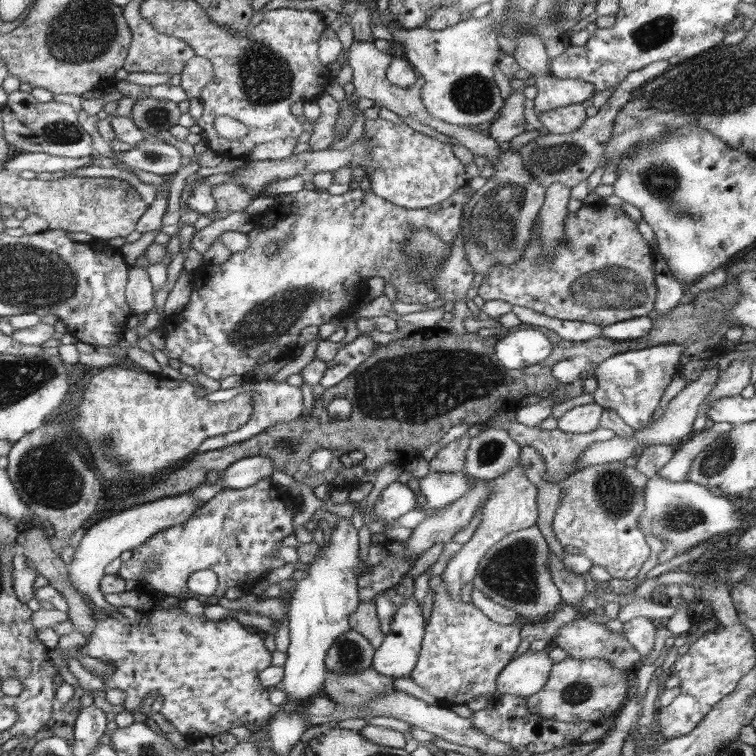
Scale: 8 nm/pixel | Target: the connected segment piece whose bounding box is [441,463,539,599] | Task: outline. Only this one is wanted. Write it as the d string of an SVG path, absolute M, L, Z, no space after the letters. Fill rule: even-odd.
M520 463L506 475L494 479L493 483L495 484L494 489L490 492L490 496L481 510L480 524L470 540L463 544L462 549L450 559L441 574L442 580L448 587L448 593L454 599L462 597L462 586L474 580L480 561L489 548L510 533L536 525L539 514L536 505L538 489L528 480Z

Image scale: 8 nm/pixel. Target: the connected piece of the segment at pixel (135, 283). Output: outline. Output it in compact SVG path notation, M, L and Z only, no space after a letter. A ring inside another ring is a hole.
M133 265L127 282L127 300L131 303L132 314L144 314L152 310L156 293L148 272Z

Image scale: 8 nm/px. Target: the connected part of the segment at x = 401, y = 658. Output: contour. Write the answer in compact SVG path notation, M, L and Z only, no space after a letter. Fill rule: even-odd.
M413 595L404 599L404 603L398 606L391 622L388 633L380 646L375 649L374 667L378 673L388 675L392 680L398 677L409 677L414 672L418 655L420 655L421 642L425 634L426 620L420 604Z

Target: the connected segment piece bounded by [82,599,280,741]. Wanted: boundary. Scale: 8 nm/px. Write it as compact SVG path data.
M157 599L149 611L140 613L140 621L130 625L130 628L121 625L116 618L98 620L92 637L82 647L84 654L100 660L112 660L116 664L117 668L112 676L106 678L105 686L126 693L126 700L123 702L126 710L140 711L144 696L152 692L161 694L164 699L160 714L192 741L206 736L213 738L220 732L229 732L234 726L244 726L246 714L248 728L254 730L280 711L280 706L270 701L266 686L259 680L260 672L273 664L273 653L265 647L263 634L246 631L244 625L230 617L212 622L202 616L186 614L179 605L164 610Z

